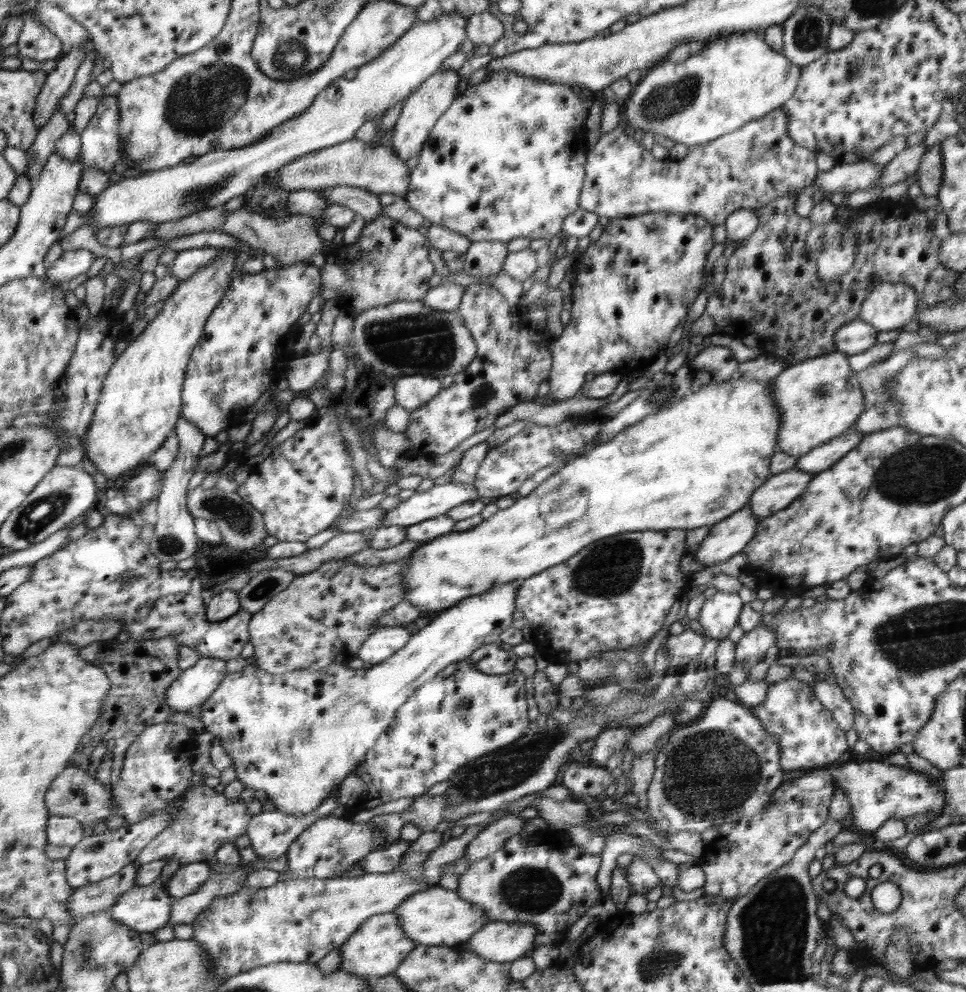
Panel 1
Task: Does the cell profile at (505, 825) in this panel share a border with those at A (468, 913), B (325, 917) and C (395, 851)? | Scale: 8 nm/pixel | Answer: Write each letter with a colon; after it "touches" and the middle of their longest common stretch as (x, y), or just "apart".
A: apart
B: touches (467, 859)
C: apart

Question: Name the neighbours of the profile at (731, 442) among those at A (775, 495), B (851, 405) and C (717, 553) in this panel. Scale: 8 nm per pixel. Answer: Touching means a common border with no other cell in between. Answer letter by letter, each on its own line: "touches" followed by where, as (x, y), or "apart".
A: touches (755, 489)
B: touches (778, 414)
C: touches (727, 516)

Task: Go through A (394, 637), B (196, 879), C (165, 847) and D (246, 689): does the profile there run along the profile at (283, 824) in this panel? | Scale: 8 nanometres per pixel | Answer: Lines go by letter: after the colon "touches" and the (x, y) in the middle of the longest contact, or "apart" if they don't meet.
A: apart
B: apart
C: touches (247, 823)
D: touches (310, 811)

